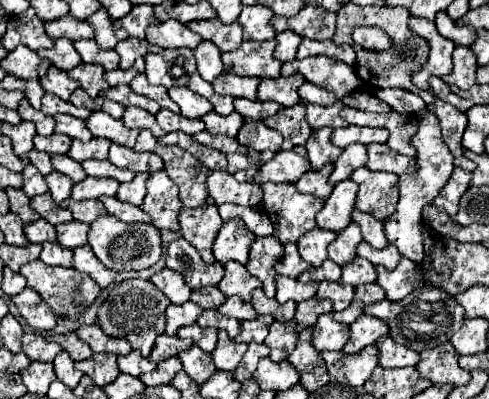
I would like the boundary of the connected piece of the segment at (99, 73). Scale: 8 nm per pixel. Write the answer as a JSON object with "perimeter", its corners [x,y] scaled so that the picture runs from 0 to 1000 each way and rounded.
{"perimeter":[[[166,155],[166,160],[153,165],[149,175],[141,175],[137,185],[141,185],[149,201],[157,201],[157,206],[166,211],[166,221],[170,221],[186,246],[198,246],[207,226],[219,226],[219,221],[223,221],[219,201],[211,195],[215,175],[211,175],[211,165],[202,165],[202,160],[174,160],[174,155]]]}

